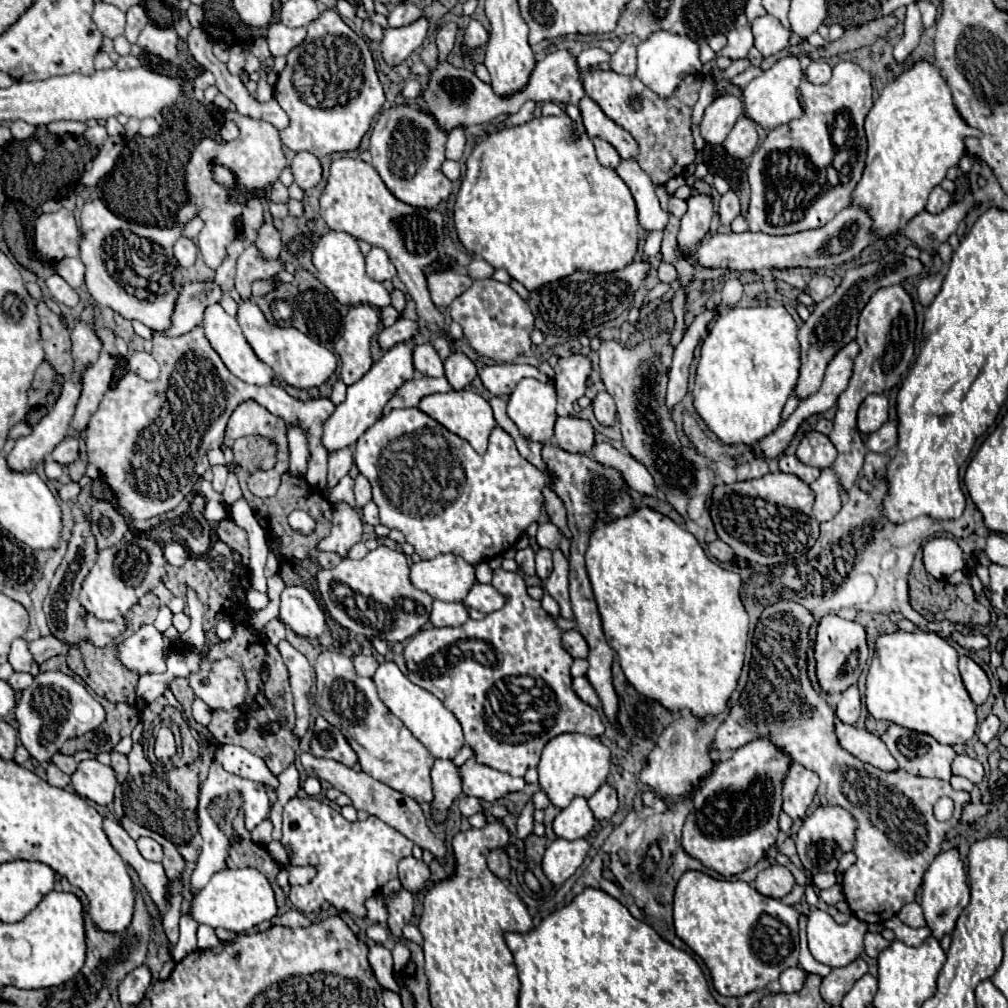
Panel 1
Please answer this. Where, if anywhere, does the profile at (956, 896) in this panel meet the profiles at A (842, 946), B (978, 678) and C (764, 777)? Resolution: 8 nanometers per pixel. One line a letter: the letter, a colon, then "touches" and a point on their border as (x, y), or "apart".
A: apart
B: apart
C: apart

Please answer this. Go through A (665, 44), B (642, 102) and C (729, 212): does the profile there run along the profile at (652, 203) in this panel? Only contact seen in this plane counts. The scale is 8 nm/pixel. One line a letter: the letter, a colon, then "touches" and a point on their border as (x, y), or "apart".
A: apart
B: touches (645, 172)
C: apart

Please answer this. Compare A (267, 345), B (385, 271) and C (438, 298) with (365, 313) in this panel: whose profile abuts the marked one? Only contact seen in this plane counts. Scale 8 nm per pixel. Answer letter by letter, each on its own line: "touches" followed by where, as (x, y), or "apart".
A: touches (338, 359)
B: apart
C: apart

